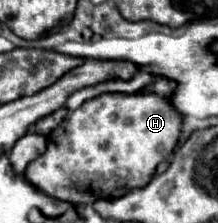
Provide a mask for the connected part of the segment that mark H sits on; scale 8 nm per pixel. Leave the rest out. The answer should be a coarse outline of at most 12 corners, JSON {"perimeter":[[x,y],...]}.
{"perimeter":[[155,92],[103,94],[69,112],[27,166],[75,204],[145,186],[179,140]]}

